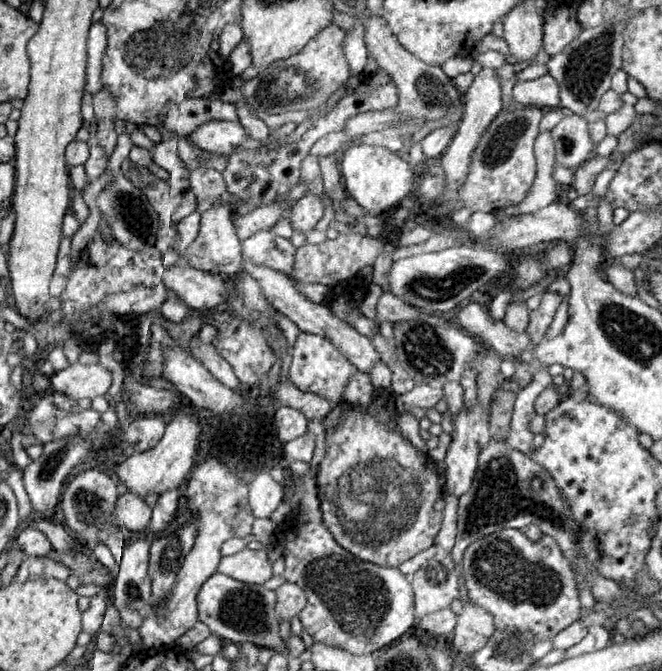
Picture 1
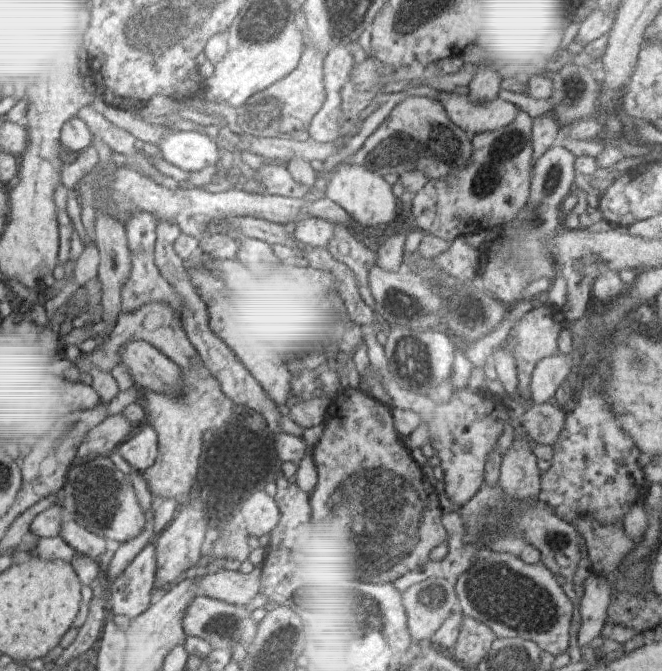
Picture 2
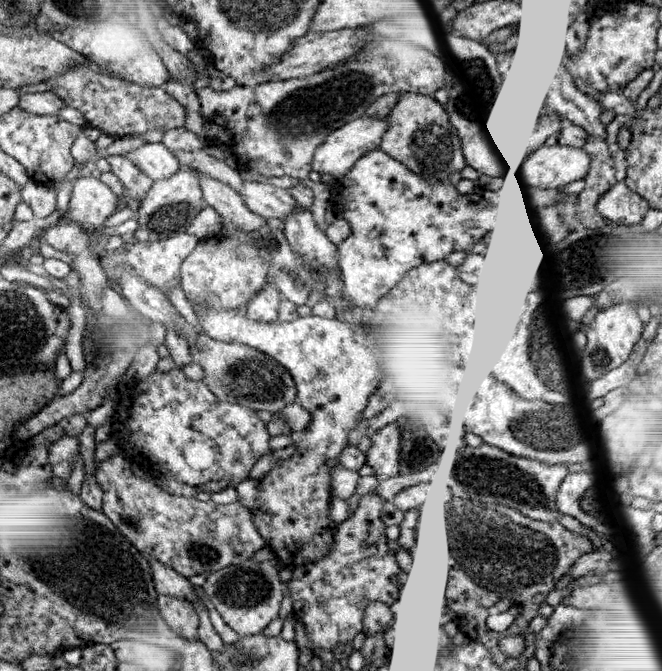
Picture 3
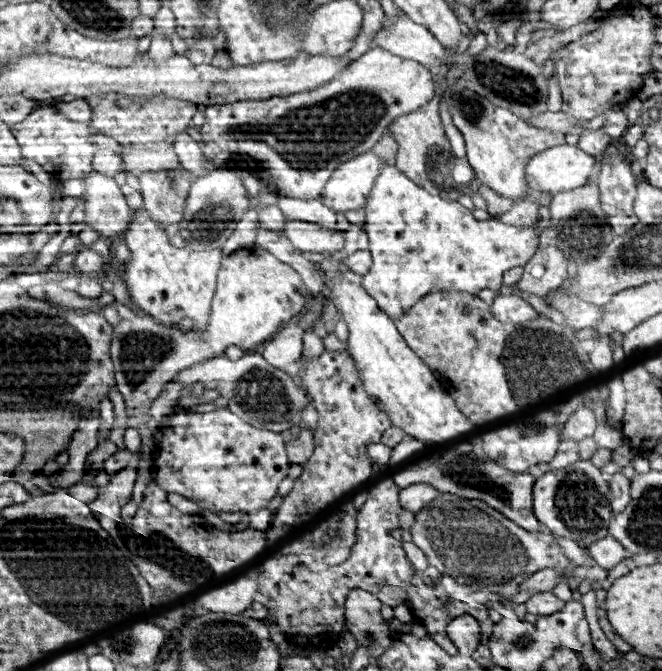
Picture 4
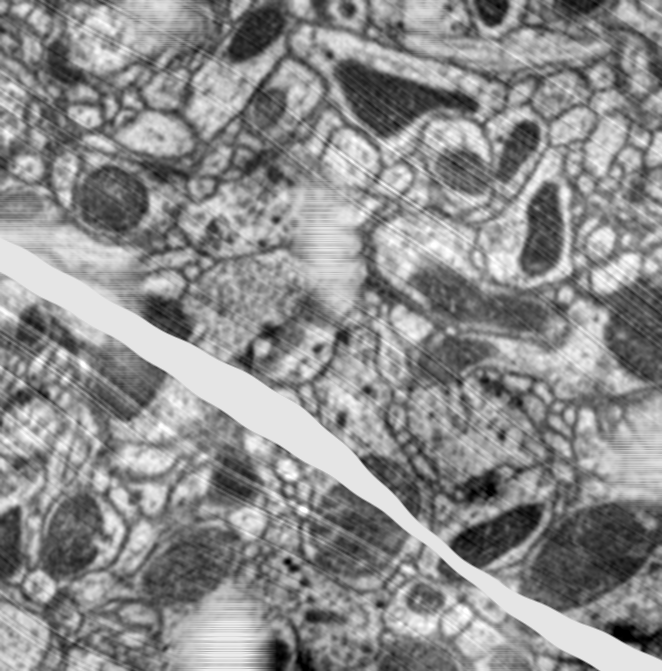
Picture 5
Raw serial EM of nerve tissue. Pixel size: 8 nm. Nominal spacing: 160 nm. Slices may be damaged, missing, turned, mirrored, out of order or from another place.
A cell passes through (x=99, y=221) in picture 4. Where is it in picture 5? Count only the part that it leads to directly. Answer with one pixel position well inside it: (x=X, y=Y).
(x=602, y=148)

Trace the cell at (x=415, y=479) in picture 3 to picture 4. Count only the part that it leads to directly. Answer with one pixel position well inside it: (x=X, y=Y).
(x=472, y=476)

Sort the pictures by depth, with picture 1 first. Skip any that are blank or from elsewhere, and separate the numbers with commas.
1, 2, 5, 4, 3

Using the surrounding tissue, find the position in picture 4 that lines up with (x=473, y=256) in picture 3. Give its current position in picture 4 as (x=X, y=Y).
(x=494, y=295)

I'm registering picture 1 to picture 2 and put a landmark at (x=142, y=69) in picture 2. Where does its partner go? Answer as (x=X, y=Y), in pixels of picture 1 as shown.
(x=138, y=88)

